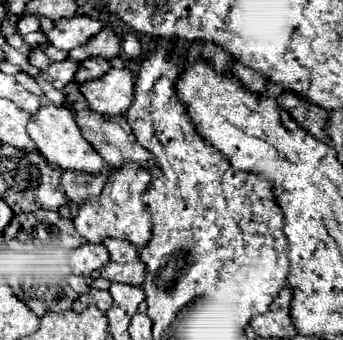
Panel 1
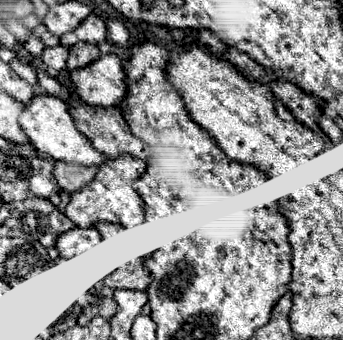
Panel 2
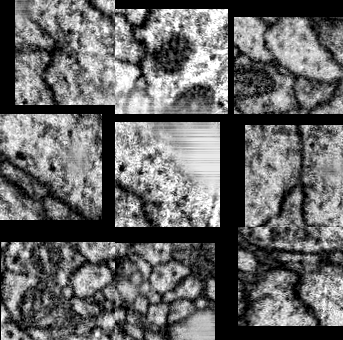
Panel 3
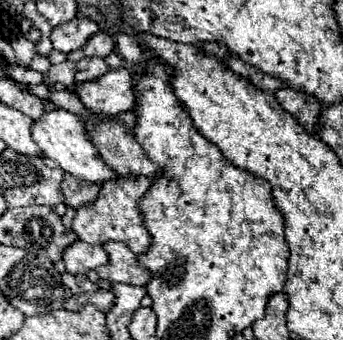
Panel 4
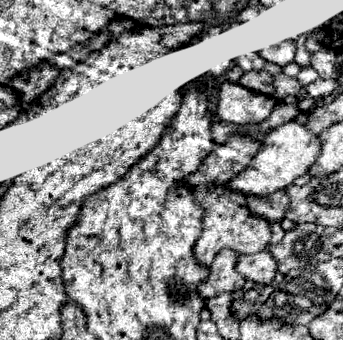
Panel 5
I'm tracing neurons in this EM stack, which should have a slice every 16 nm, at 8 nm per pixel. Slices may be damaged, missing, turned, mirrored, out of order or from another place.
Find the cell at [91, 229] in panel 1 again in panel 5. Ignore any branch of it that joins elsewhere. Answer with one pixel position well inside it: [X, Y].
[227, 225]

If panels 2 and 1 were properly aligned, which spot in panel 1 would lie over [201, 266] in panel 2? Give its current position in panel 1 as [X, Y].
[196, 254]

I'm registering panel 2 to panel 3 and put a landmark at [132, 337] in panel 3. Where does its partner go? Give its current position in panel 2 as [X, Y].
[25, 80]

